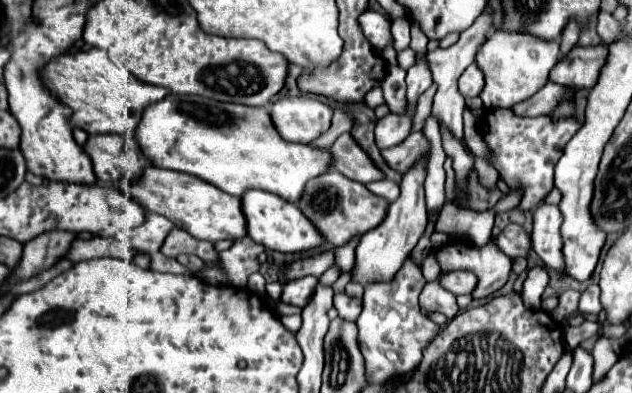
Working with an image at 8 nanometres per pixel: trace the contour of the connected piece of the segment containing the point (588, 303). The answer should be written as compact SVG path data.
M589 285L589 287L581 294L581 301L579 301L579 309L577 309L577 311L599 315L599 311L601 311L599 293L601 293L599 285Z

